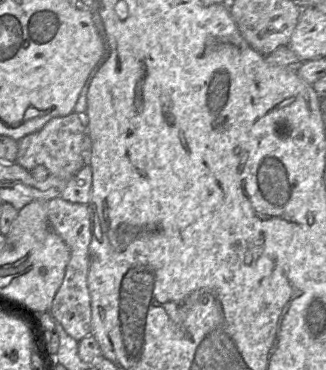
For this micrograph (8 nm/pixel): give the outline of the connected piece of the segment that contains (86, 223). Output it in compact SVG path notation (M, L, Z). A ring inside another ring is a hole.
M57 197L47 202L47 215L51 228L70 251L65 275L54 297L50 313L67 334L79 342L91 334L91 298L87 282L90 266L89 245L92 239L91 209L89 204L72 203Z

